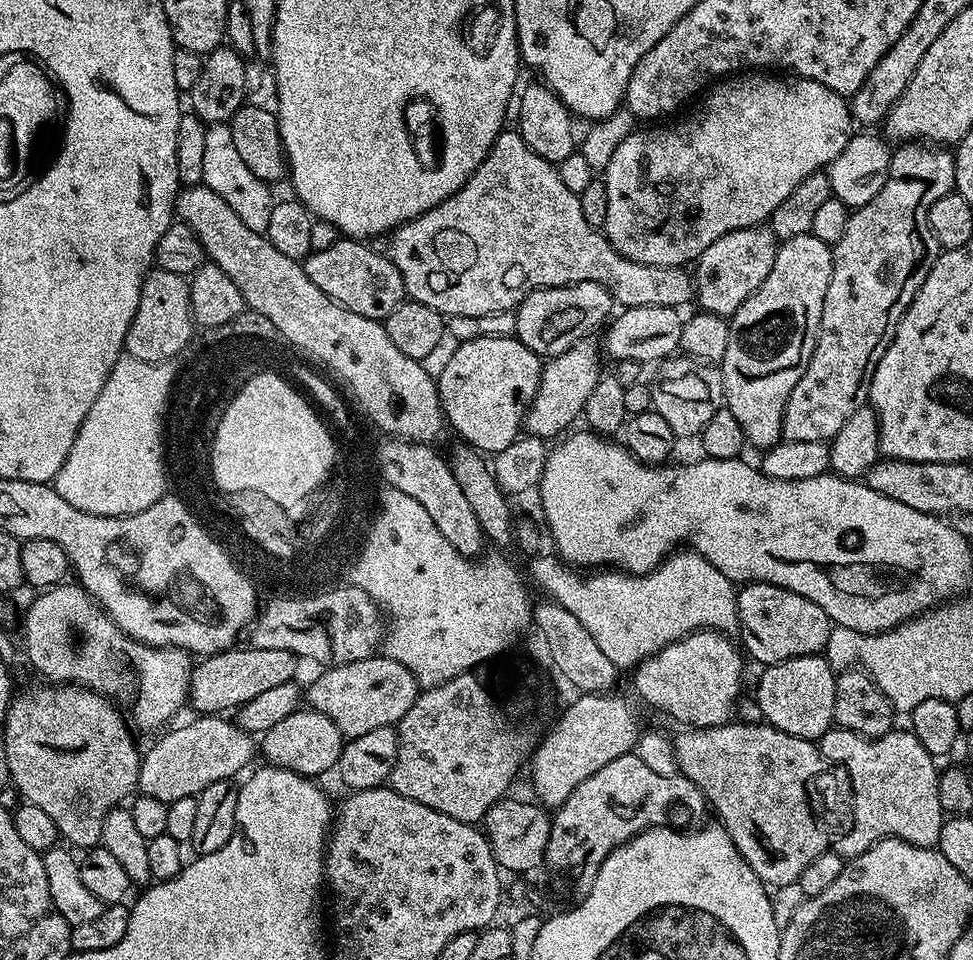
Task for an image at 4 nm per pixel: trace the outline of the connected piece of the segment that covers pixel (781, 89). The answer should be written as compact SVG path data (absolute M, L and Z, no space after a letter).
M740 74L717 84L720 85L712 93L709 91L703 97L704 105L697 110L696 116L690 117L685 124L678 125L676 132L672 128L656 128L660 126L649 127L652 128L649 132L632 131L624 139L622 146L614 150L614 158L610 158L610 162L602 170L602 179L606 186L606 222L602 231L614 246L614 250L618 250L630 262L640 262L646 266L688 266L699 259L706 246L718 242L718 238L734 230L763 225L772 217L774 210L778 210L778 206L782 206L782 202L786 202L790 194L794 194L794 186L798 186L798 182L802 182L810 174L827 169L828 165L834 162L834 158L838 158L838 154L846 150L846 142L854 135L849 101L813 80L784 74Z

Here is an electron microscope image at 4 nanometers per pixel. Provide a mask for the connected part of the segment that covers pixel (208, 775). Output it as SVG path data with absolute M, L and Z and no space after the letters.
M197 715L194 719L181 728L168 730L173 732L165 731L156 738L161 740L154 741L152 749L143 753L138 785L143 795L158 798L167 805L178 802L178 798L197 797L206 786L214 786L214 782L236 778L251 762L253 737L237 723L223 715Z

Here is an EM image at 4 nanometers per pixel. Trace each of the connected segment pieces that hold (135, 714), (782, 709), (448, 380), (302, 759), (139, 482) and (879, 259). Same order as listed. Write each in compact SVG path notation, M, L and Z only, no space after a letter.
M79 583L57 584L54 588L41 591L37 596L40 597L24 612L22 647L27 663L30 668L32 664L40 678L54 684L75 684L81 688L90 688L109 698L121 696L124 700L132 699L131 723L144 732L159 733L165 726L173 723L171 720L175 718L176 711L182 706L185 707L189 699L188 688L191 686L194 667L193 657L189 653L180 648L152 648L149 644L140 644L132 639L108 617L108 613Z
M823 655L799 656L769 664L756 684L756 704L765 721L780 732L803 740L819 741L834 721L834 694L837 673L832 671Z
M515 335L504 337L476 337L470 341L457 343L452 357L444 364L440 376L436 380L436 389L440 392L440 409L449 429L457 432L459 439L469 448L481 454L495 454L506 450L521 435L524 415L532 404L534 394L538 390L541 357L534 354Z
M307 706L301 707L286 718L275 723L268 732L263 733L264 756L273 768L285 768L299 776L320 778L323 772L331 773L338 762L338 754L344 749L344 737L336 723L326 714L315 712Z
M127 354L116 361L102 386L102 394L94 398L94 406L90 406L74 438L74 446L70 446L70 454L66 454L66 462L54 481L56 492L62 494L70 506L95 516L129 516L154 506L154 502L166 495L166 440L162 433L166 428L166 409L182 372L180 363L179 359L174 359L151 364Z
M904 142L897 148L900 149L895 149L892 152L892 161L888 167L888 177L882 186L882 190L878 190L878 194L874 194L874 198L870 198L870 202L866 202L866 206L855 209L849 215L846 222L846 234L842 234L840 241L832 248L832 273L830 274L830 286L826 286L826 298L824 299L822 318L820 319L820 332L816 336L814 354L810 358L802 378L798 378L798 386L794 386L794 390L790 390L790 398L784 407L784 430L782 433L784 440L793 440L794 442L830 442L838 434L838 430L842 430L845 422L854 415L854 410L863 408L869 403L868 391L872 385L874 370L878 366L878 362L882 362L882 354L886 354L886 350L898 330L898 322L902 318L902 314L906 314L914 294L918 294L922 282L926 282L926 274L930 274L934 262L941 254L940 244L936 241L934 234L930 230L928 215L930 214L930 206L934 206L934 202L938 202L938 198L942 198L947 192L955 189L955 155L947 147L929 146L924 142Z

